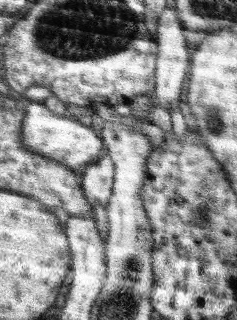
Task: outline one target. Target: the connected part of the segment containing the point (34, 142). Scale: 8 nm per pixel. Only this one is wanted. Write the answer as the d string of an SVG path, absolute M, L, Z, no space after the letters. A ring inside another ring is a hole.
M30 102L24 112L21 143L28 152L54 159L72 170L74 167L85 168L86 163L90 164L102 155L102 141L92 129L78 123L78 119L52 113L43 102Z

